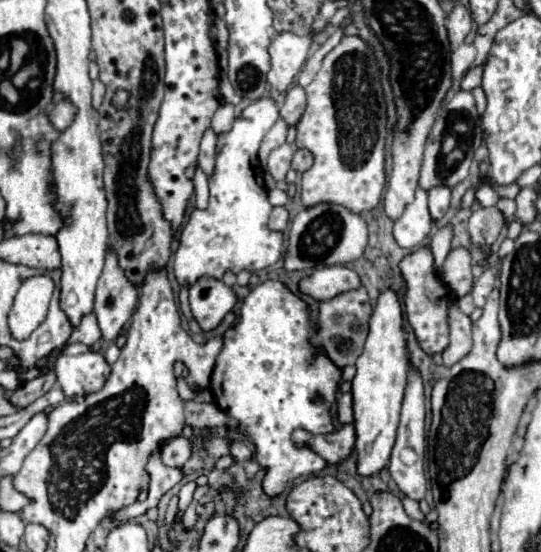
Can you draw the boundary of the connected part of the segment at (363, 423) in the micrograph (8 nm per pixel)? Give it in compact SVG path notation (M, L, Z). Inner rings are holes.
M386 289L380 293L376 309L370 319L370 333L362 355L356 361L356 377L352 379L354 397L354 425L356 425L356 455L360 475L378 473L390 459L396 441L400 405L408 381L410 357L404 337L404 315L396 291Z

